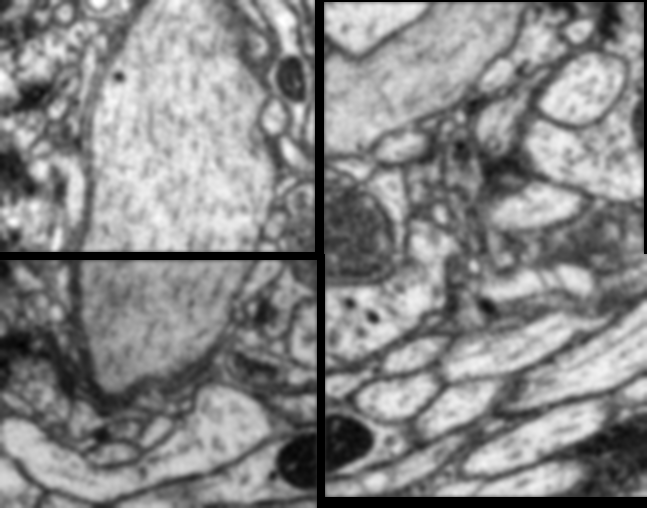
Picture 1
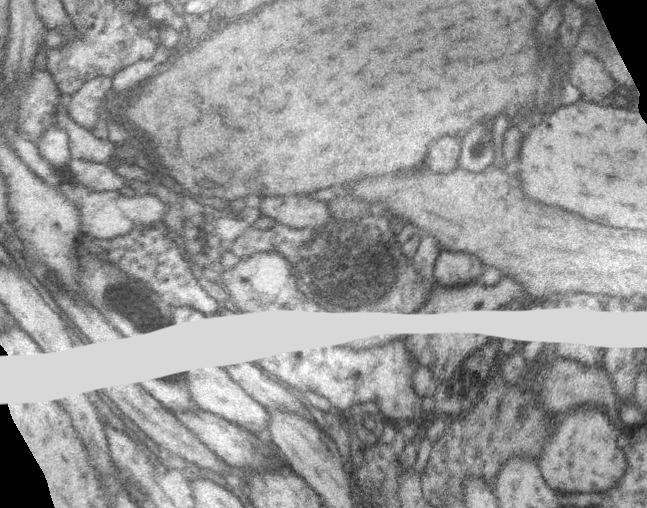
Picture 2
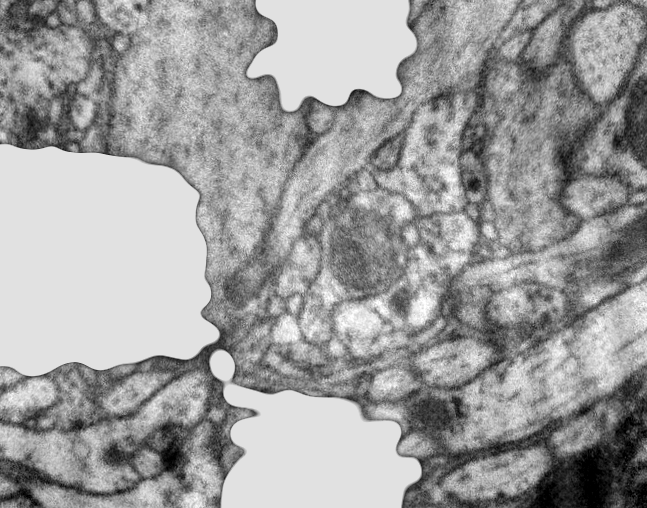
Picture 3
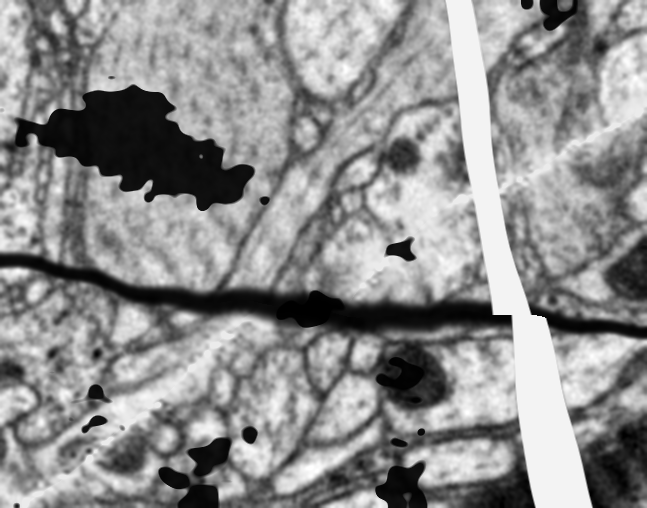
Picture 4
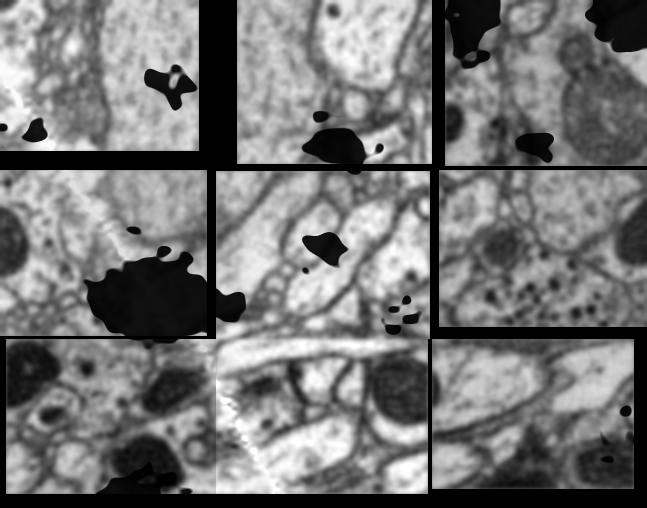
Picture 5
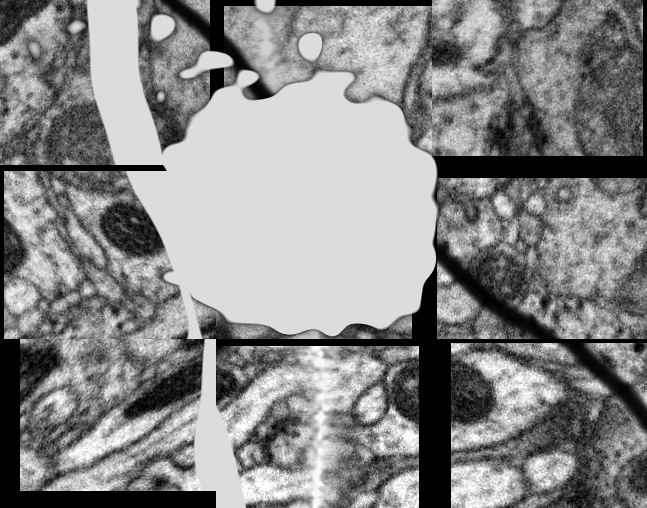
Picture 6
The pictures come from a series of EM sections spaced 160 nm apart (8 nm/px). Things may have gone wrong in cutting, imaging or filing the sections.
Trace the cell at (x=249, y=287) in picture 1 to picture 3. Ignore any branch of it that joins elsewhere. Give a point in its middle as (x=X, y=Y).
(x=305, y=261)

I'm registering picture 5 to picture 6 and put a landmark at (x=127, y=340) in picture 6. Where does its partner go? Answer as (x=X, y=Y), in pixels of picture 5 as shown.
(x=111, y=347)

